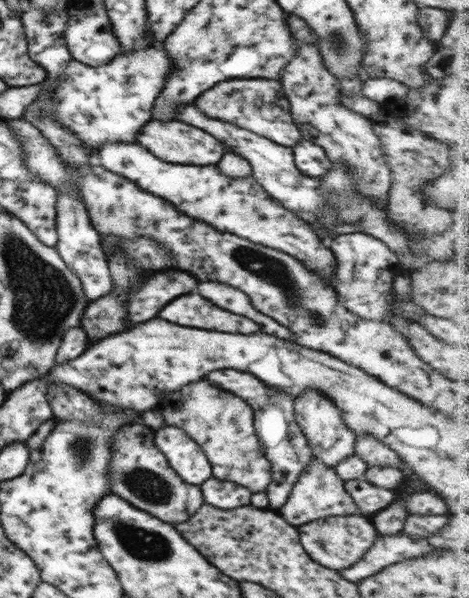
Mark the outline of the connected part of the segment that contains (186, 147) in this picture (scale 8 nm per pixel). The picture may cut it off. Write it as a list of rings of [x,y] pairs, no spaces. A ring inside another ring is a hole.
[[[146,122],[143,130],[139,131],[136,142],[143,144],[151,154],[159,156],[163,162],[171,164],[197,164],[197,166],[207,166],[207,164],[217,164],[221,156],[226,153],[225,146],[221,146],[219,140],[215,140],[211,134],[203,132],[201,128],[195,128],[191,124],[183,122]]]

